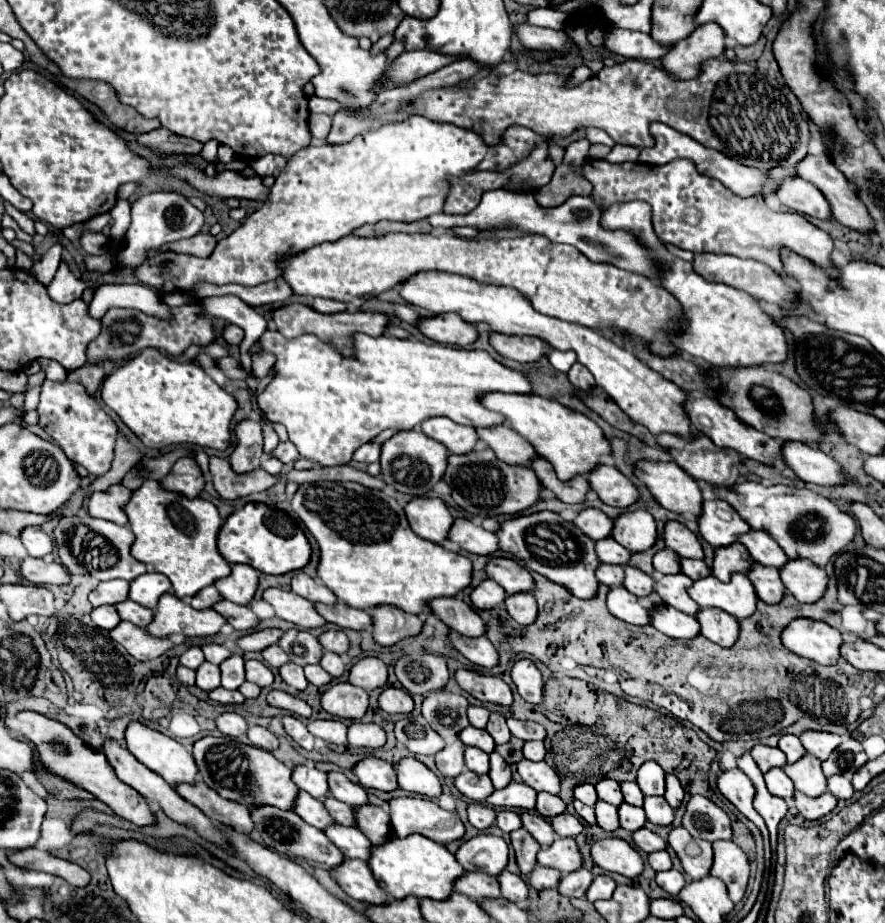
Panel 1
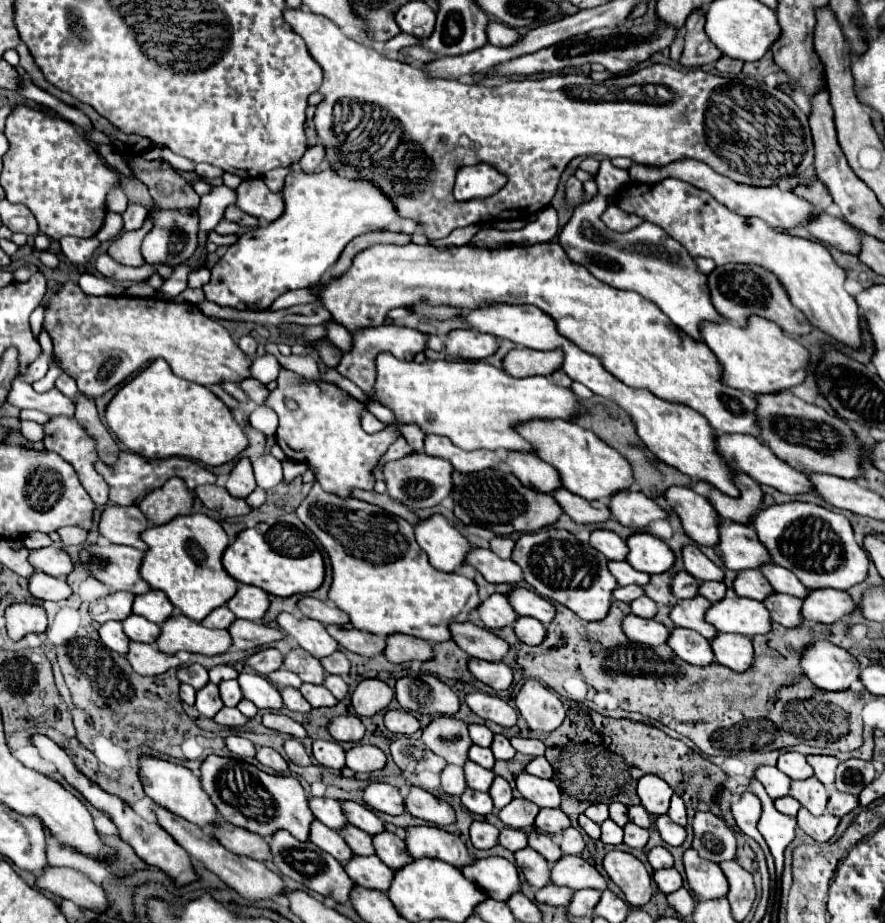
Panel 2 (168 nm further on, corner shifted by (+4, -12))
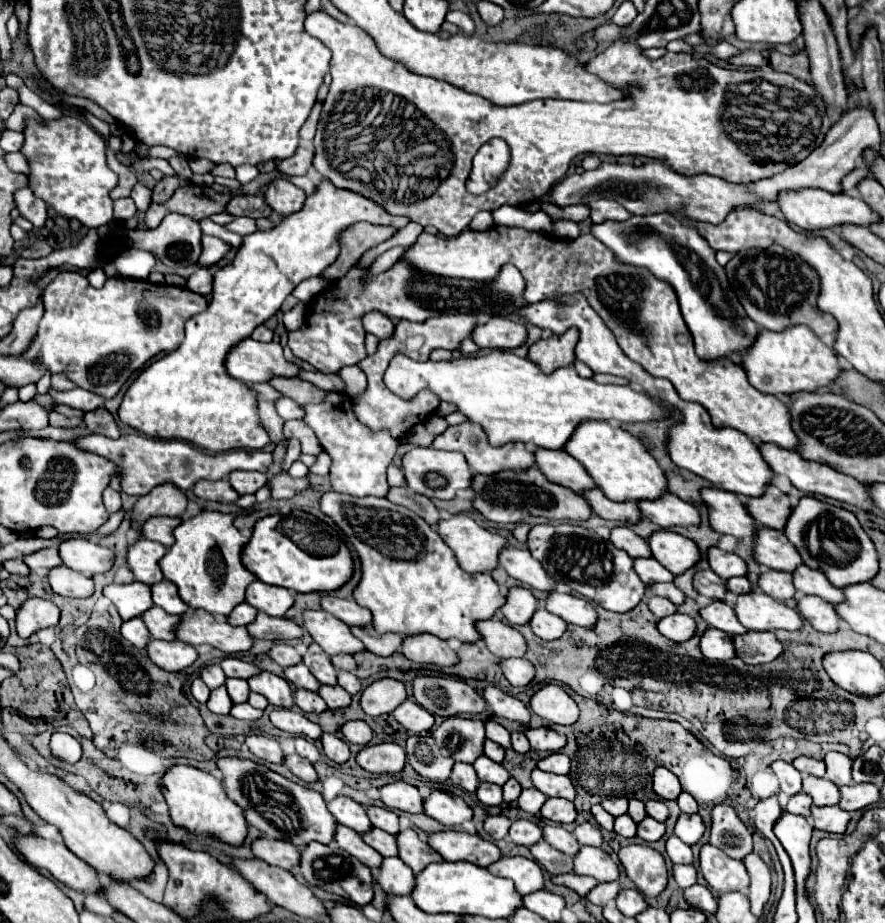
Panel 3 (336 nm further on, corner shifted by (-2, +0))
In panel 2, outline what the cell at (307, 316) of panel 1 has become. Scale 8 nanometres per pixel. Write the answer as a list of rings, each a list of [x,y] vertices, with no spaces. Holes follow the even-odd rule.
[[[379,326],[379,328],[365,328],[365,330],[359,330],[357,334],[353,334],[353,340],[355,340],[355,346],[351,352],[343,352],[343,358],[337,366],[337,372],[343,376],[343,378],[349,378],[353,384],[357,384],[365,394],[373,396],[375,392],[375,358],[379,352],[391,352],[395,358],[399,360],[413,360],[415,354],[423,352],[427,348],[427,340],[429,336],[419,332],[419,330],[413,330],[413,328],[401,328],[401,326]]]

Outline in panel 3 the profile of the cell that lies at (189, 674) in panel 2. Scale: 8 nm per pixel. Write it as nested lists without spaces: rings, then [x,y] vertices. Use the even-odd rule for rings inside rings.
[[[209,664],[209,666],[205,666],[205,668],[201,670],[201,678],[203,678],[203,682],[205,682],[211,690],[225,684],[225,674],[223,674],[223,670],[221,670],[219,664]]]

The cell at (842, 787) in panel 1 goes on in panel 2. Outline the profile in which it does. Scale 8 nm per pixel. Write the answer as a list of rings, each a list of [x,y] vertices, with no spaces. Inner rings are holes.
[[[831,790],[829,792],[829,804],[827,804],[827,812],[829,814],[833,814],[837,818],[843,818],[849,812],[853,812],[857,806],[859,806],[859,798],[857,796],[843,794],[839,790]]]

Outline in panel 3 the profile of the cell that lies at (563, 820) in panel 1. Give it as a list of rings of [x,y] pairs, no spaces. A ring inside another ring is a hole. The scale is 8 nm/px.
[[[583,822],[583,824],[577,824],[575,830],[573,830],[573,836],[577,838],[577,842],[581,846],[601,846],[601,830],[589,822]]]

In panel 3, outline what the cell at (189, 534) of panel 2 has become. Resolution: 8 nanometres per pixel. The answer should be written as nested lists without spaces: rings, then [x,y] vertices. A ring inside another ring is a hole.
[[[203,510],[183,520],[175,530],[175,544],[159,560],[161,572],[179,588],[179,596],[191,608],[203,608],[211,614],[229,616],[237,602],[243,602],[245,588],[255,576],[241,564],[241,550],[249,542],[235,526],[229,514]]]

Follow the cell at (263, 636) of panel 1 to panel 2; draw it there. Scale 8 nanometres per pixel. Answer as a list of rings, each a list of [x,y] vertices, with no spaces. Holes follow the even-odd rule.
[[[263,648],[251,658],[247,658],[247,664],[257,672],[257,674],[271,674],[283,666],[283,654],[277,648]]]

